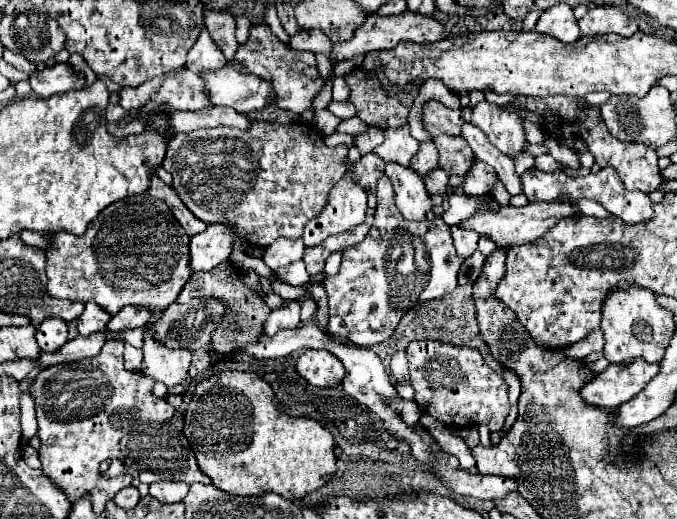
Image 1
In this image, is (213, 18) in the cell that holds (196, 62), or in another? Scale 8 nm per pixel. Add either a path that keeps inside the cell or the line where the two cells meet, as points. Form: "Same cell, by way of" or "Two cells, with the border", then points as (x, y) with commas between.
Two cells, with the border (205, 29), (214, 39), (216, 46), (225, 56), (225, 59), (230, 62)

